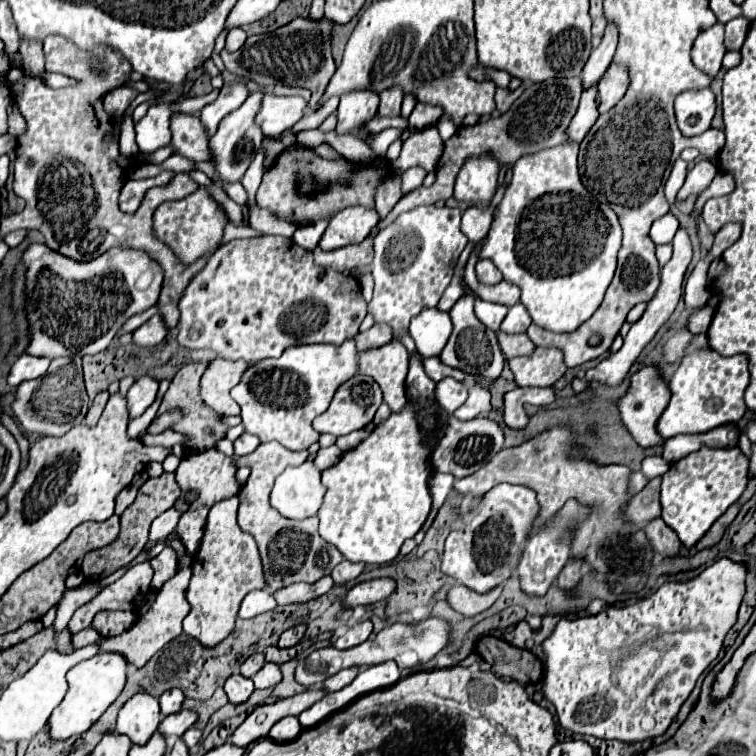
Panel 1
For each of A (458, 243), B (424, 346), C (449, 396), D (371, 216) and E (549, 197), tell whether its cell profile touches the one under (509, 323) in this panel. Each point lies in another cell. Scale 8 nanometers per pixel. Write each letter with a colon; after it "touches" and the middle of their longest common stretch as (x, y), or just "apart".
A: apart
B: apart
C: apart
D: apart
E: touches (527, 311)

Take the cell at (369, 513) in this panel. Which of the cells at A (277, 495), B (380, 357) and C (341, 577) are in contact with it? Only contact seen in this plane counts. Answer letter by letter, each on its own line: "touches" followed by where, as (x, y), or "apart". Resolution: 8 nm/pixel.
A: touches (325, 492)
B: touches (401, 410)
C: touches (354, 561)

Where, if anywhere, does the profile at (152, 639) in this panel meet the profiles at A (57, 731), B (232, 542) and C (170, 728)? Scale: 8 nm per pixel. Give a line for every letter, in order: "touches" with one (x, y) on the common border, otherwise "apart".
A: touches (120, 654)
B: touches (187, 598)
C: apart

